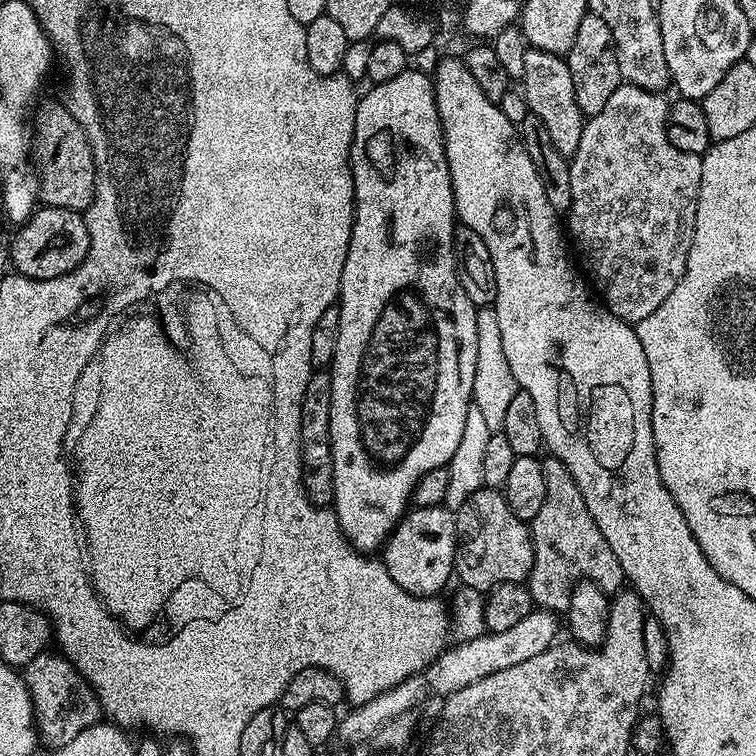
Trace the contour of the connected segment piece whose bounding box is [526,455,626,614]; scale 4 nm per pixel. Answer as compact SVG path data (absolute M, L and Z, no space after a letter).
M549 455L547 459L542 463L542 475L546 478L546 499L530 522L534 566L528 575L526 587L535 607L564 614L570 606L570 594L579 580L594 582L609 594L619 593L626 581L618 554L610 550L610 542L602 538L598 522L594 522L594 518L590 518L590 510L586 510L586 498L582 498L582 490L578 490L574 474L566 470L557 456Z

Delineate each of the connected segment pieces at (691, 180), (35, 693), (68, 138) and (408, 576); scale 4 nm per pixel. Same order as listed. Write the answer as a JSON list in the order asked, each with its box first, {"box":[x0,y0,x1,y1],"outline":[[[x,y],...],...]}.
[{"box":[566,82,702,326],"outline":[[[622,82],[618,86],[618,90],[614,90],[614,94],[610,94],[606,106],[602,106],[602,110],[598,110],[598,114],[585,119],[582,139],[578,142],[578,150],[568,160],[570,206],[566,213],[566,232],[570,237],[571,247],[578,257],[578,264],[583,275],[590,281],[595,295],[599,297],[604,307],[609,308],[615,316],[633,326],[642,322],[642,318],[650,318],[650,314],[654,314],[654,310],[658,310],[658,306],[662,306],[662,302],[666,302],[666,298],[670,298],[674,286],[678,286],[678,282],[686,270],[686,258],[690,254],[690,246],[692,245],[694,222],[696,221],[696,203],[702,182],[701,157],[678,150],[678,146],[674,146],[674,142],[670,142],[670,138],[666,134],[668,105],[670,103],[669,97],[666,97],[667,95],[664,92],[651,92],[642,86]]]},{"box":[22,650,101,748],"outline":[[[52,650],[38,654],[38,658],[25,666],[22,675],[32,699],[39,739],[43,743],[45,740],[48,746],[60,748],[66,742],[78,738],[82,730],[94,726],[101,719],[99,696],[85,682],[83,674],[62,654]]]},{"box":[30,103,96,213],"outline":[[[63,103],[43,104],[34,116],[30,153],[36,177],[40,179],[39,199],[50,208],[87,213],[96,193],[96,163],[88,136]]]},{"box":[382,506,457,597],"outline":[[[443,506],[439,508],[413,507],[405,512],[391,536],[384,541],[382,563],[386,566],[390,578],[394,578],[394,582],[398,582],[398,586],[402,586],[402,590],[418,597],[436,596],[447,586],[448,579],[453,579],[457,543],[456,518],[449,509]]]}]

